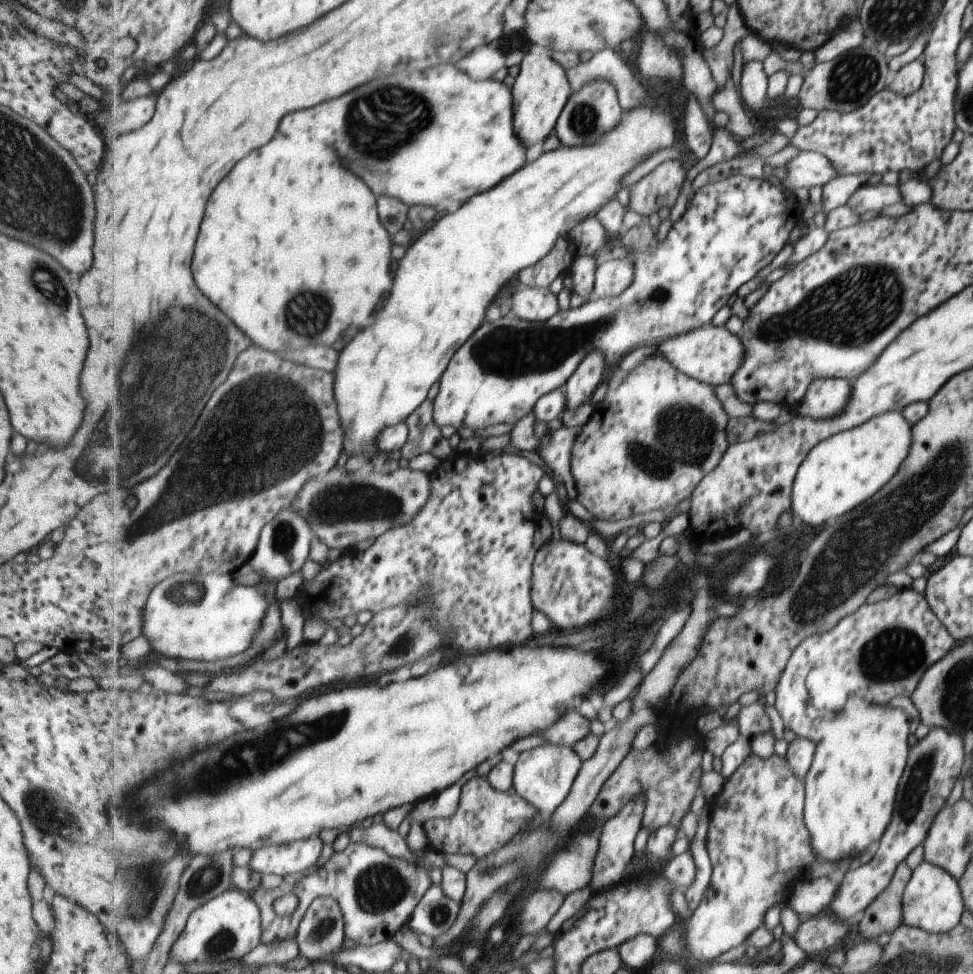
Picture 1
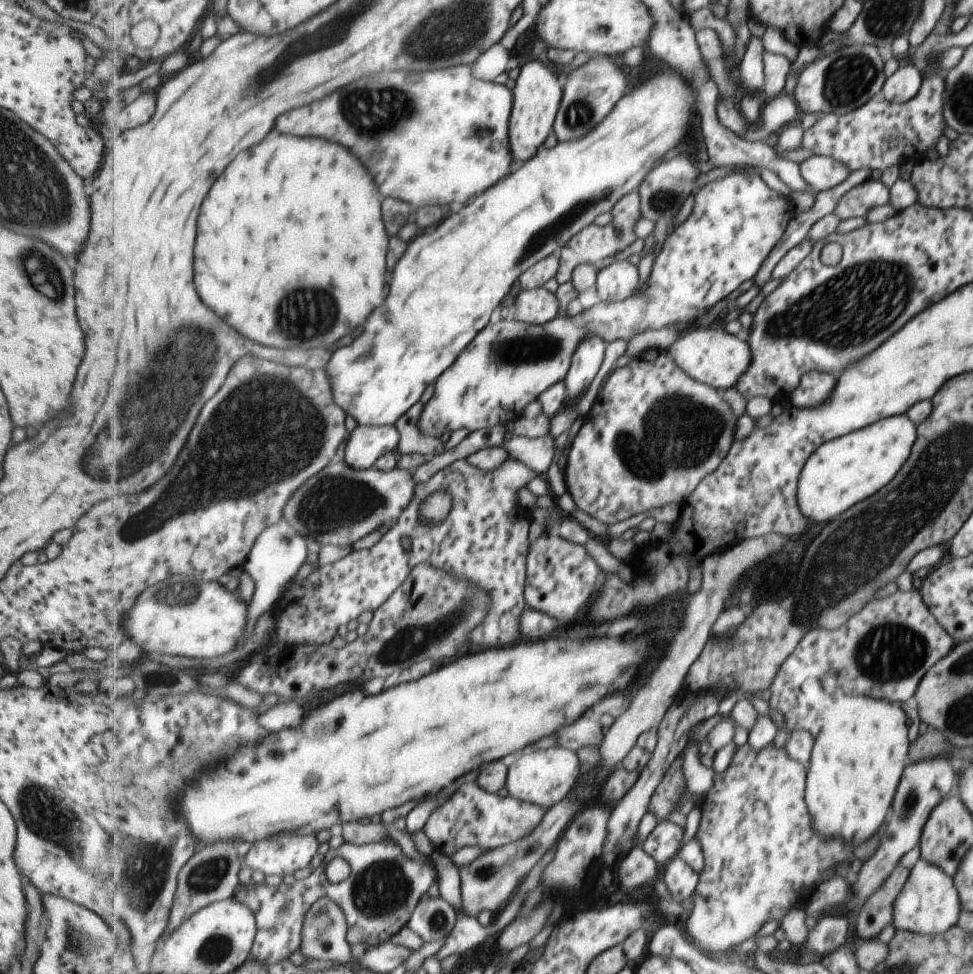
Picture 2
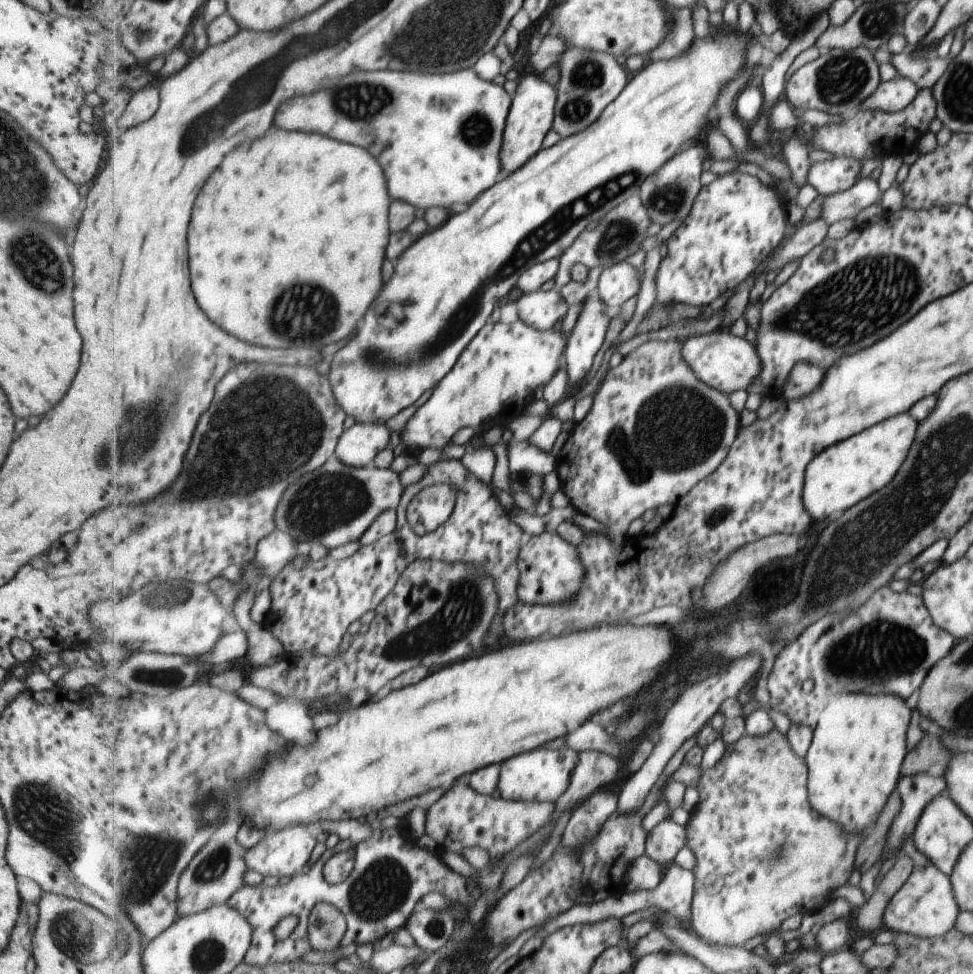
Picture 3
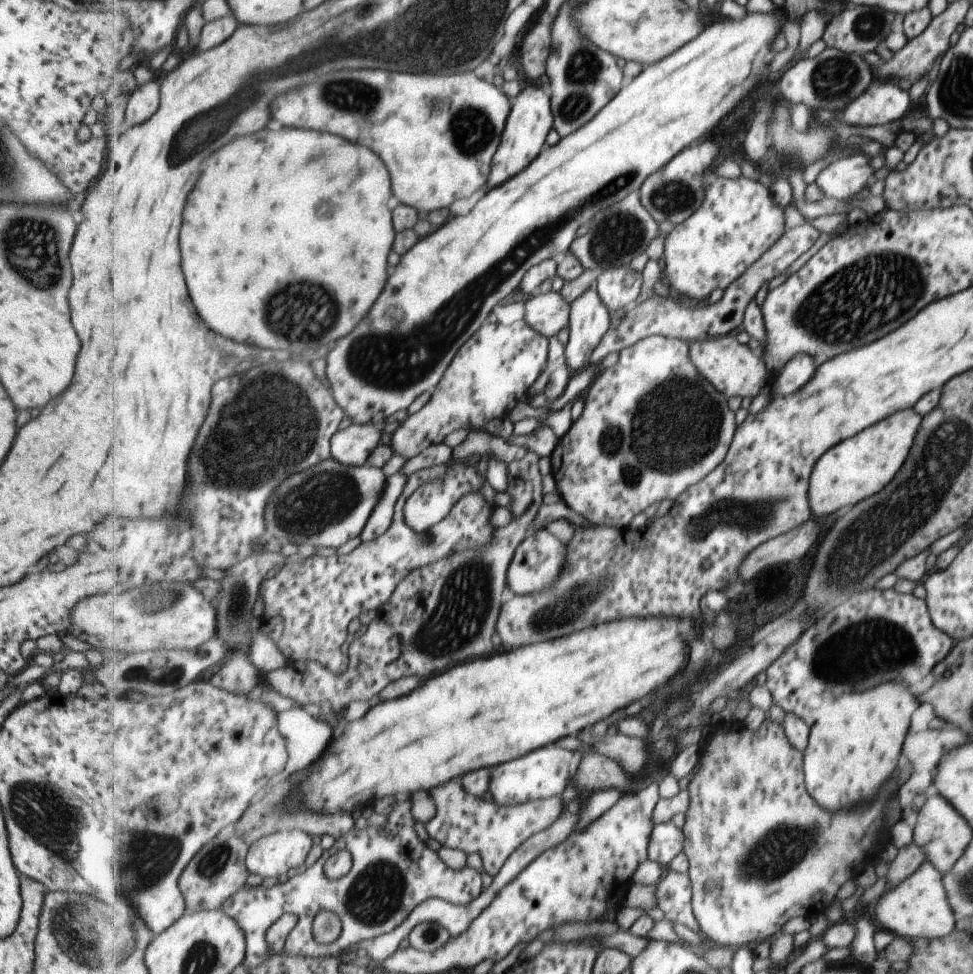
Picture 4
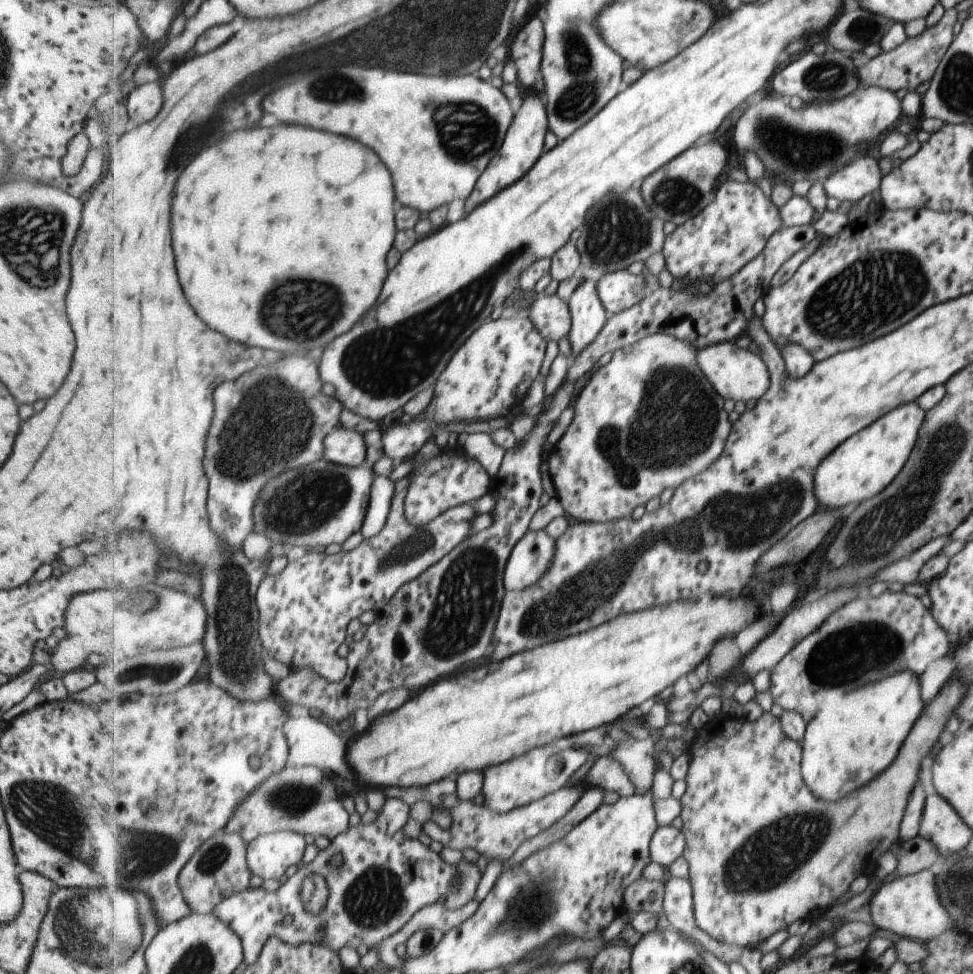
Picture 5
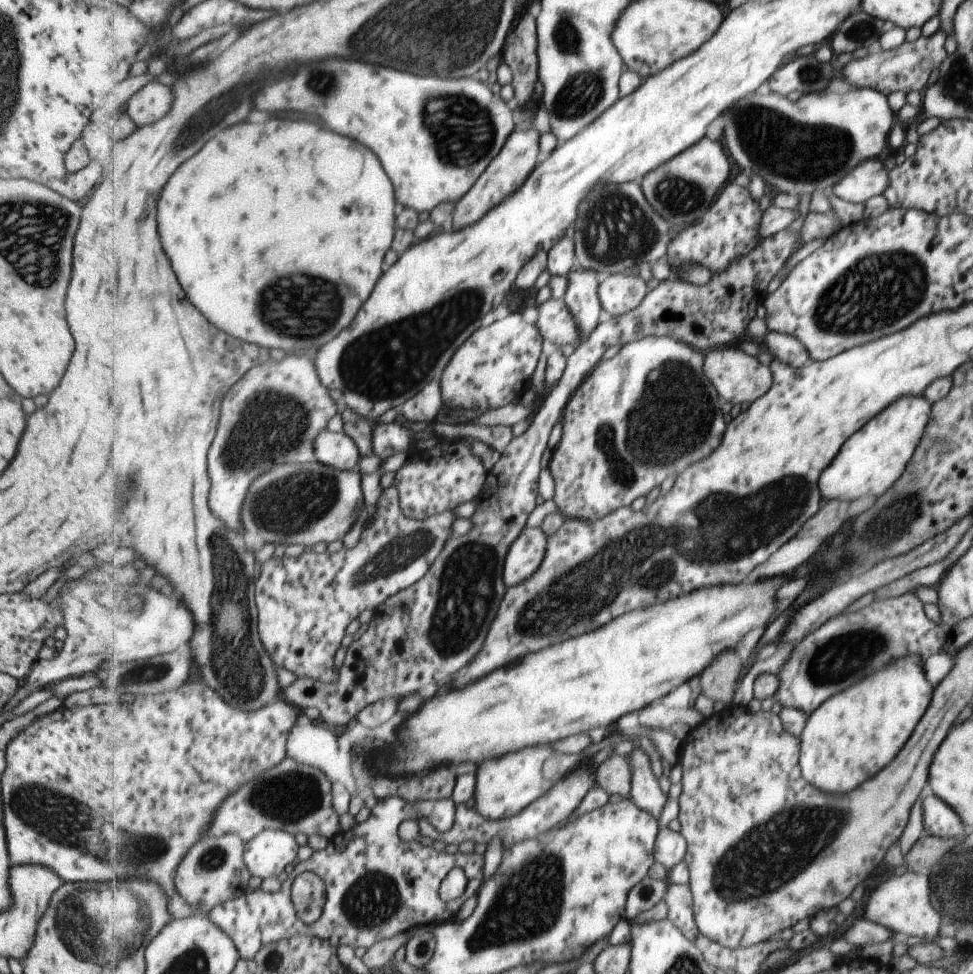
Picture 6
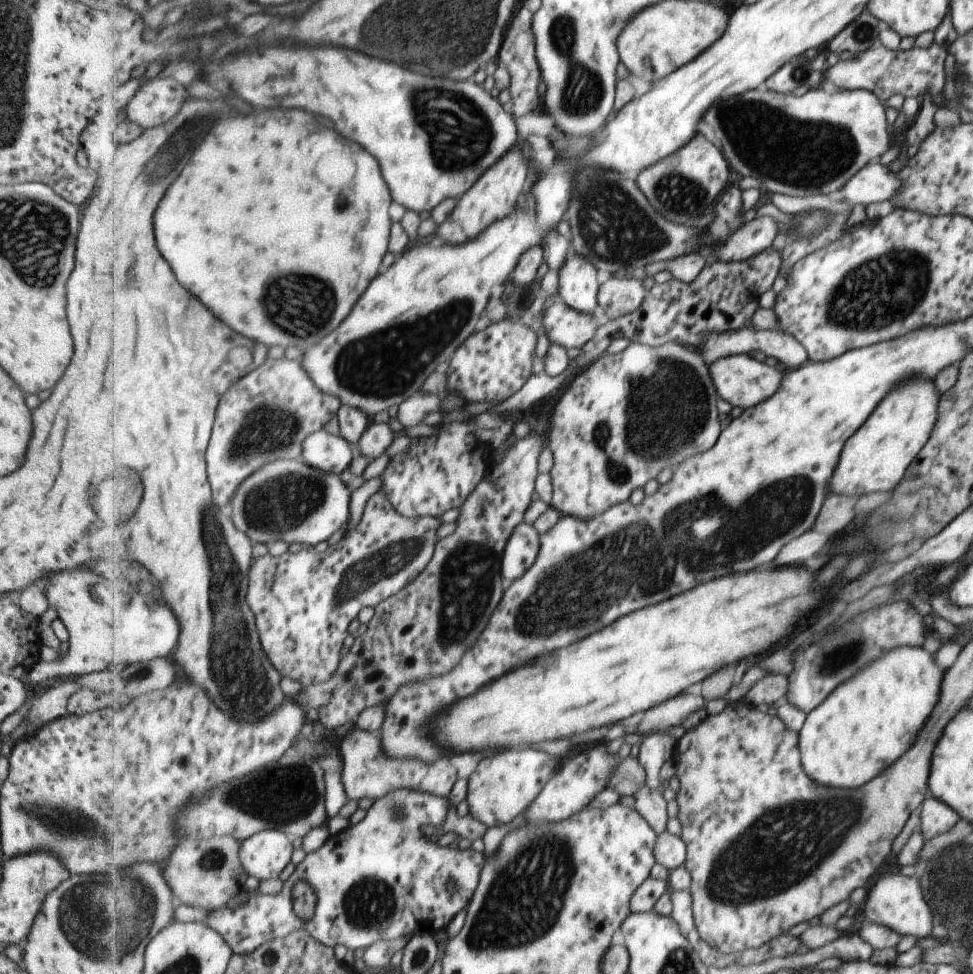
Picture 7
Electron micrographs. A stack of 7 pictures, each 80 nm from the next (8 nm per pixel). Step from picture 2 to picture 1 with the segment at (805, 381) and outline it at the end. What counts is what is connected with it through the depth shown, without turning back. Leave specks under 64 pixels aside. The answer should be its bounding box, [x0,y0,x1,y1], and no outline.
[795,377,852,420]

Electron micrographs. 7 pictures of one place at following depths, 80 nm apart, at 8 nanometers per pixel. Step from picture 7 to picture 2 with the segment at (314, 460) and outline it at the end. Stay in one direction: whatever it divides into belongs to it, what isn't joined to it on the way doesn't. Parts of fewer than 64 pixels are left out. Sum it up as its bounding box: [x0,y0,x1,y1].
[343,425,397,470]

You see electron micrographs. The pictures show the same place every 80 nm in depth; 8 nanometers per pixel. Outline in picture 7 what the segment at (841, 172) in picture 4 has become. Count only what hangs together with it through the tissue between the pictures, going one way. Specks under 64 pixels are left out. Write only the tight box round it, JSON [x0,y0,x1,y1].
[841,160,901,207]

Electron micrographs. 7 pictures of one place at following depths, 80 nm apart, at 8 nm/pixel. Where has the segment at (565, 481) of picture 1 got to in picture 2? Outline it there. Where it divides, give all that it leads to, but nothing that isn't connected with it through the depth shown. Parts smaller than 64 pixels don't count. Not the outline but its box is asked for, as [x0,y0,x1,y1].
[504,434,555,477]

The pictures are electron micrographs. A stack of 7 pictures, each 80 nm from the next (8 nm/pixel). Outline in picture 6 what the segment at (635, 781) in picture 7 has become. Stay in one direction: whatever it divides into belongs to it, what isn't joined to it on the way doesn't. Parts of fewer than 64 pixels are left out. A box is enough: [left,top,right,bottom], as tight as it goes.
[597,755,633,798]

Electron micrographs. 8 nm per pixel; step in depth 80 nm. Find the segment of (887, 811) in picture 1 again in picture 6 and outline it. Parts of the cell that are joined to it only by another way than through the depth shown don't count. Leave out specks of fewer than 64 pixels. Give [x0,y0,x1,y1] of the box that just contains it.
[799,654,931,792]

